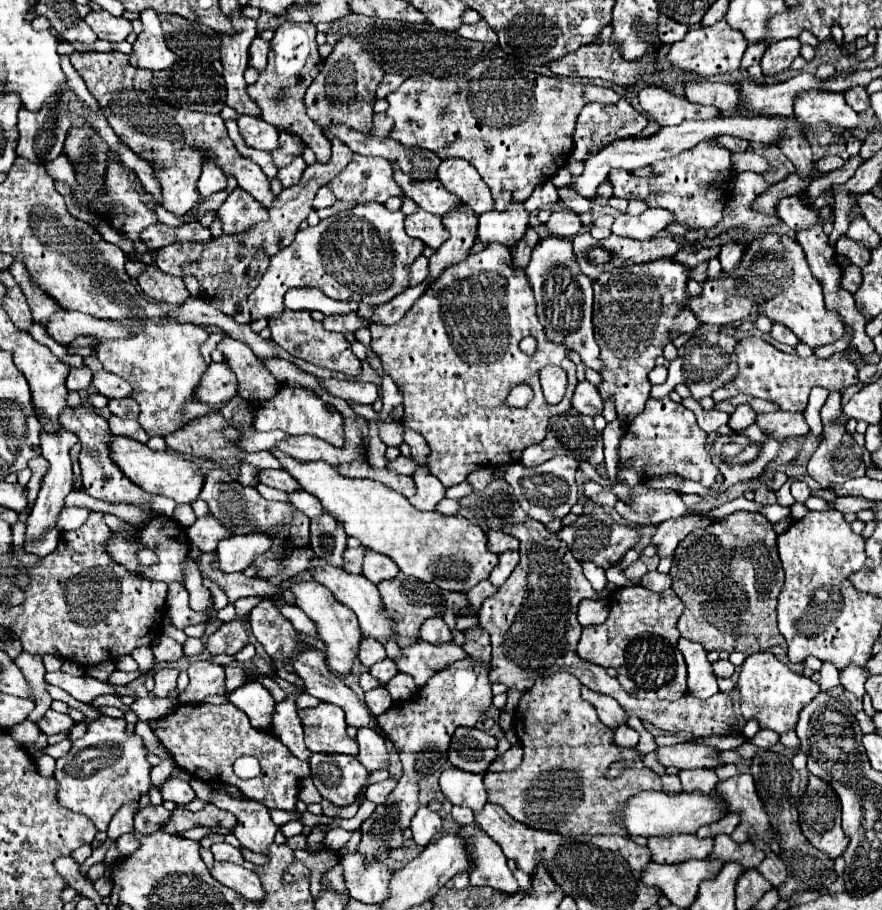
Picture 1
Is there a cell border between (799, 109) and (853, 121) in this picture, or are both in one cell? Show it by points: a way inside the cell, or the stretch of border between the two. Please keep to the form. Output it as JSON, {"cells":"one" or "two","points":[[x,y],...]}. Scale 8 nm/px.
{"cells":"one","points":[[826,111]]}

